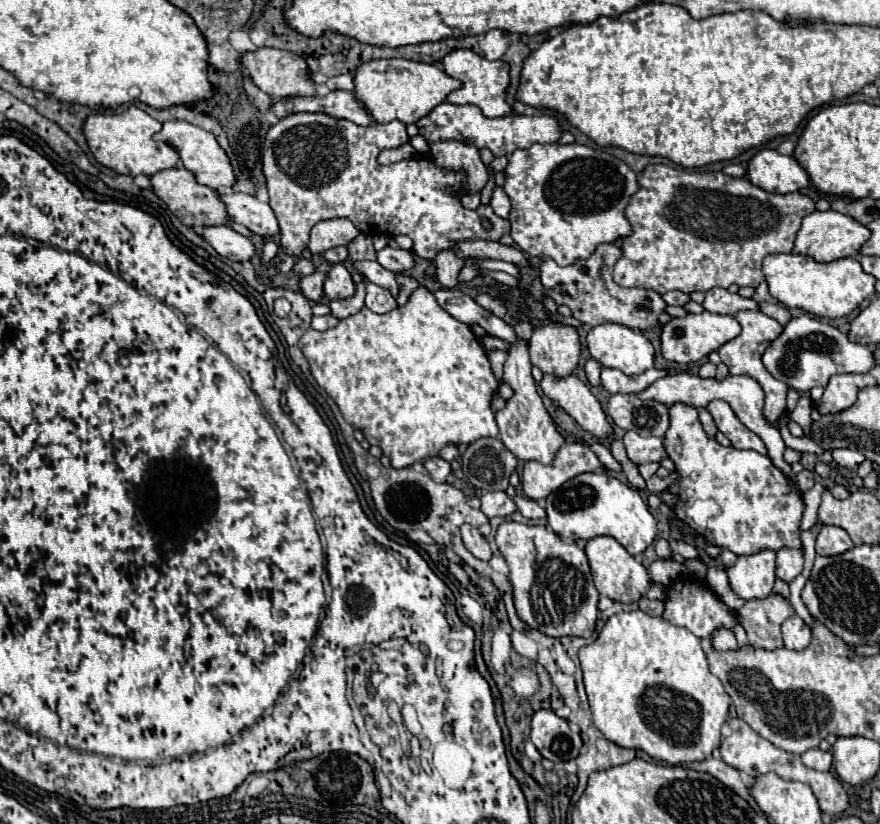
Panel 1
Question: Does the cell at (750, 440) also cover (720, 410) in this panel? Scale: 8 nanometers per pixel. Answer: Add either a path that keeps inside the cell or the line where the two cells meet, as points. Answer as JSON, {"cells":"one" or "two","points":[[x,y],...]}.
{"cells":"one","points":[[728,419]]}

